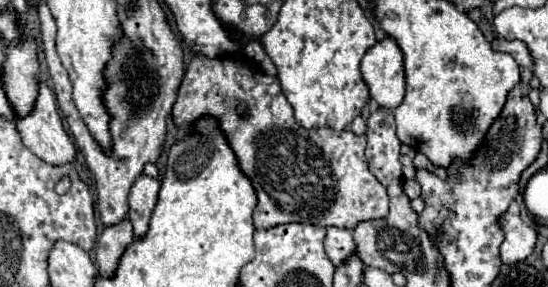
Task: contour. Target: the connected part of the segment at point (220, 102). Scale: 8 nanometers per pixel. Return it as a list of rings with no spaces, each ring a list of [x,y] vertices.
[[[196,54],[186,68],[178,100],[172,110],[172,120],[176,128],[182,128],[186,134],[194,132],[196,120],[212,116],[218,120],[218,126],[234,150],[238,166],[244,176],[252,182],[258,204],[254,210],[254,226],[256,230],[274,228],[278,224],[288,222],[304,222],[316,226],[336,226],[352,230],[362,220],[384,218],[388,214],[388,194],[386,188],[370,174],[368,162],[364,158],[366,148],[366,134],[354,134],[352,130],[344,128],[336,132],[334,128],[300,128],[294,120],[292,106],[288,104],[282,86],[276,76],[264,74],[252,60],[226,54],[218,58],[208,58]]]

